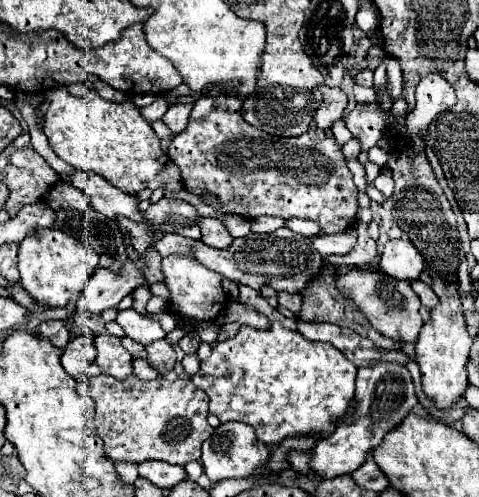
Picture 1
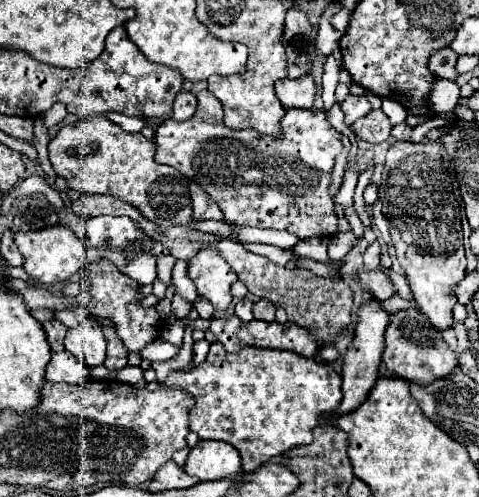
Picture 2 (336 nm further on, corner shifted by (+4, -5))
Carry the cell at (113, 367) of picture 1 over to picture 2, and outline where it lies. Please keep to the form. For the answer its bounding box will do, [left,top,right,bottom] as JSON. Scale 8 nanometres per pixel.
[63,319,105,367]

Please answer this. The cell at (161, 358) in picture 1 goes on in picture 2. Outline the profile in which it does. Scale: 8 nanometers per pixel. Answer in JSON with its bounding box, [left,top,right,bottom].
[161,321,183,345]

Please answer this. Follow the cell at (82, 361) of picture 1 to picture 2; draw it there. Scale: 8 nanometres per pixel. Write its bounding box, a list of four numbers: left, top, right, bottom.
[45,351,89,383]

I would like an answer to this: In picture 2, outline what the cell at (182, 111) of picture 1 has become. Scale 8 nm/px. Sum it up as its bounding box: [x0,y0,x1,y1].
[173,91,197,121]

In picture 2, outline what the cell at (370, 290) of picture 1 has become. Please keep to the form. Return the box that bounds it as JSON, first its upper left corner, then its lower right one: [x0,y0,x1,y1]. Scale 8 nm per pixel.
[383,309,459,385]

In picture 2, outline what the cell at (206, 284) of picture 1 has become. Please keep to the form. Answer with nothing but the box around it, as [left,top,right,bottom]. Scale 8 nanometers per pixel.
[189,243,237,311]

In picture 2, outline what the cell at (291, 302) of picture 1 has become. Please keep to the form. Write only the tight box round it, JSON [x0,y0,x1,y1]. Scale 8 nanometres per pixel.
[253,299,275,321]

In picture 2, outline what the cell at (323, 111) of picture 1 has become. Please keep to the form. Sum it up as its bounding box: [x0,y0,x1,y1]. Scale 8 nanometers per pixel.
[275,75,315,109]

